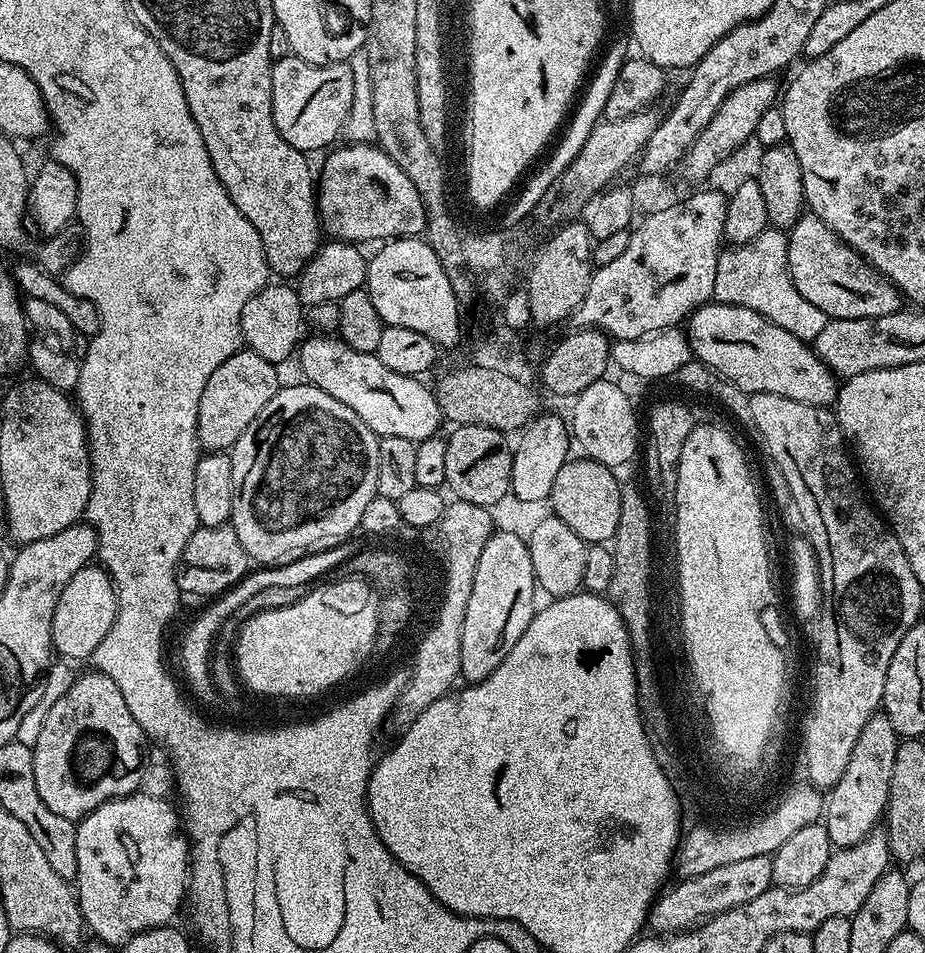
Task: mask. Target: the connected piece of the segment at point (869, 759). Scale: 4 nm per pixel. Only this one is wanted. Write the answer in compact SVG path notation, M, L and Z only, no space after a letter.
M883 714L872 716L870 722L862 726L862 734L858 734L858 742L854 742L854 751L850 754L850 762L846 762L842 778L838 778L826 796L822 823L826 834L830 834L833 849L853 848L862 838L877 831L888 806L894 754L898 754L900 741L894 726L890 726L890 718Z

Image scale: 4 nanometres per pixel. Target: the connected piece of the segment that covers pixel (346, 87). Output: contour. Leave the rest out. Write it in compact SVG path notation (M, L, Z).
M291 54L273 63L272 117L274 126L278 126L278 134L282 134L282 138L286 138L290 146L294 146L302 153L313 154L312 152L318 151L319 148L327 149L337 143L336 135L339 137L344 131L344 124L348 121L353 98L354 74L351 63L311 64Z

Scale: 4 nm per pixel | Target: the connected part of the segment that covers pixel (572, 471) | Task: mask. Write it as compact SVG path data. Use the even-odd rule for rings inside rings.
M569 458L555 475L553 489L548 496L550 505L552 504L551 511L559 520L566 522L566 526L570 526L570 530L574 530L574 534L578 534L578 538L582 538L585 544L607 545L618 530L618 514L622 514L622 483L620 484L619 478L616 477L619 475L602 462L579 459Z

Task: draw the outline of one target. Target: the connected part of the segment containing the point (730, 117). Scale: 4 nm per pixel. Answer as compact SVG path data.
M775 79L755 80L754 82L746 82L746 86L738 86L738 90L734 90L724 99L722 106L718 106L718 114L714 114L714 118L710 118L710 126L706 126L706 130L702 130L702 134L698 134L698 138L694 142L694 146L690 146L690 150L684 155L682 161L683 167L688 167L688 172L692 176L709 177L714 170L714 166L726 159L736 148L742 147L748 140L753 139L757 135L756 127L760 124L760 119L768 112L768 107L772 103L777 103L778 88L776 92Z

